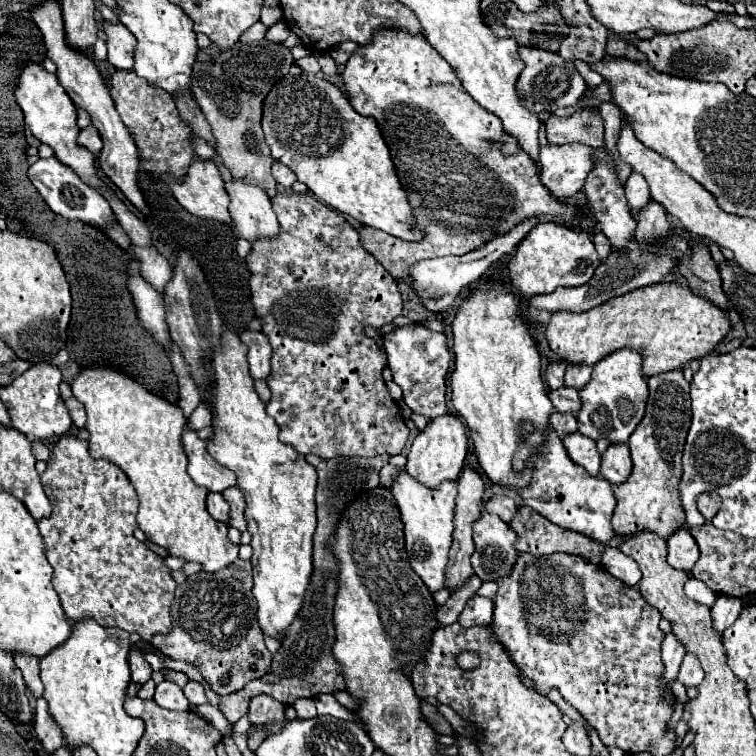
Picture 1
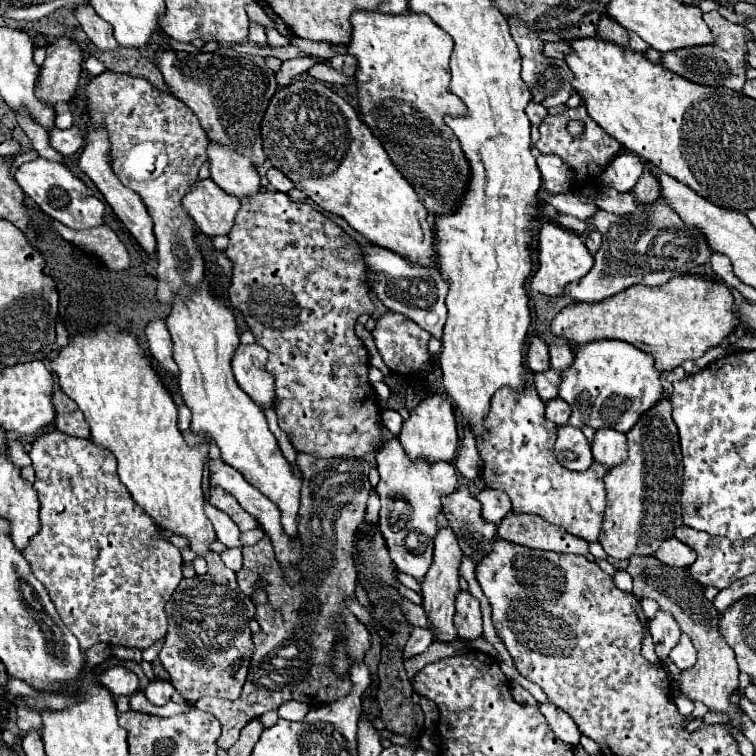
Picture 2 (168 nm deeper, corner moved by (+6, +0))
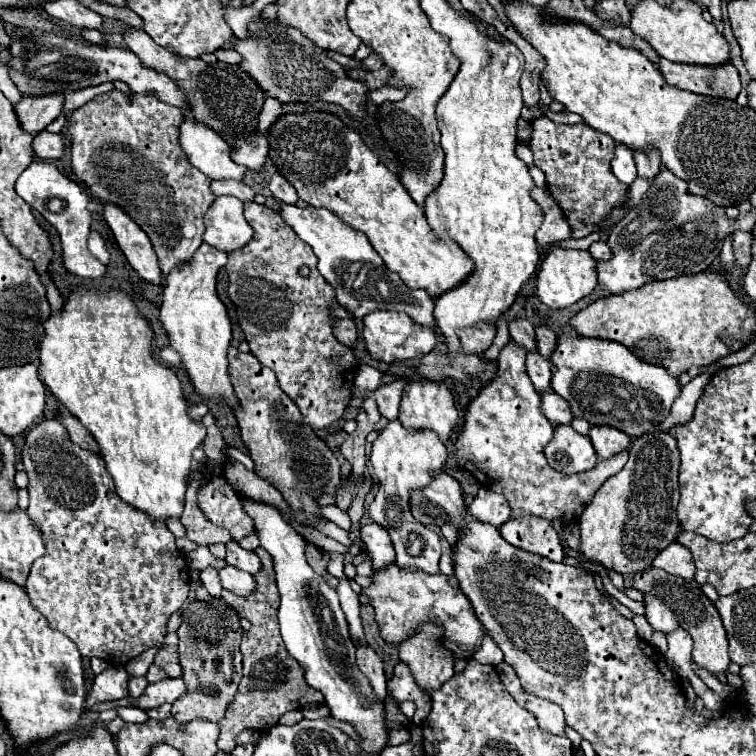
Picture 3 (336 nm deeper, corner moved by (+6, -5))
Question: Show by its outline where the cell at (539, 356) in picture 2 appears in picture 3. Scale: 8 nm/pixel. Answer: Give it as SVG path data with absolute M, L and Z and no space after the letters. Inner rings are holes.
M516 318L508 324L510 336L514 342L518 342L520 346L524 346L528 352L536 350L536 340L534 340L534 326L532 322L528 322L526 318Z

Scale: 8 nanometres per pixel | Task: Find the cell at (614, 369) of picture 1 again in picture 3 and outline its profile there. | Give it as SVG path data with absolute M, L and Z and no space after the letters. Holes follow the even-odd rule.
M558 336L558 346L554 348L554 356L550 360L556 366L556 372L552 374L552 390L560 394L564 400L570 402L572 414L586 418L590 424L610 424L622 432L626 432L632 438L638 438L642 434L652 432L660 422L666 420L670 414L672 402L680 396L680 382L676 376L668 374L662 366L652 366L642 360L638 360L626 346L612 342L612 340L598 340L598 338L570 338L570 336Z

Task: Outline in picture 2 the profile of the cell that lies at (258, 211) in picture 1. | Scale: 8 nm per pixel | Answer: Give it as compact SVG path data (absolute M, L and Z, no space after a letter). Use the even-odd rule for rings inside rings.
M208 145L210 159L210 179L228 195L244 201L252 193L260 191L260 175L250 163L250 159L234 153L232 149L222 149L222 145Z

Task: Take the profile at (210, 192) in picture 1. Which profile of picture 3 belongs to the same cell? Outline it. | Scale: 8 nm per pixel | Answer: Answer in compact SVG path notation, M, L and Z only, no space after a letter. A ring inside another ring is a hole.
M218 196L208 208L204 224L204 242L222 252L234 252L252 238L252 228L242 214L242 202L234 196Z

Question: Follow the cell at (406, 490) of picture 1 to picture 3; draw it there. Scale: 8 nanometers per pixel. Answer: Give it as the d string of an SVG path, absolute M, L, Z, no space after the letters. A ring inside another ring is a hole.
M398 420L386 424L384 430L378 432L378 438L372 442L370 462L378 476L380 490L370 504L370 518L388 530L398 566L416 566L430 574L436 574L440 560L440 538L436 532L422 526L412 514L408 506L408 490L418 490L432 482L434 472L440 472L446 460L446 446L434 436L432 430L406 430Z

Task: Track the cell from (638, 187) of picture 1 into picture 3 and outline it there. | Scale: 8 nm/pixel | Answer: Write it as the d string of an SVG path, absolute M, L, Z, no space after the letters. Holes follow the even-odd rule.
M616 144L616 152L614 152L614 160L612 160L612 172L624 184L632 184L634 178L638 176L636 166L634 166L634 156L632 156L632 150L628 146Z

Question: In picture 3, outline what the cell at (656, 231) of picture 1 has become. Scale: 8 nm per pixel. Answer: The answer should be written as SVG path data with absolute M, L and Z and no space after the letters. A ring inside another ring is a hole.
M646 146L646 150L634 150L634 160L636 160L638 176L642 176L642 178L652 180L660 172L660 158L658 158L658 150L654 150L654 146Z

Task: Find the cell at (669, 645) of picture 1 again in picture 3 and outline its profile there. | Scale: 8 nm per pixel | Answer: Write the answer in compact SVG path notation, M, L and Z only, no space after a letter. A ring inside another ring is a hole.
M646 592L644 594L644 608L646 608L648 622L654 630L666 634L666 632L678 628L678 620L674 618L674 612L658 596Z

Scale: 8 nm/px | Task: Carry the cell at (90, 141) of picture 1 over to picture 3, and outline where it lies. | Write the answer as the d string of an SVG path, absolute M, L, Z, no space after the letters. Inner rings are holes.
M40 132L34 136L32 142L34 154L42 160L58 160L64 154L64 138L60 134L50 134L50 132Z

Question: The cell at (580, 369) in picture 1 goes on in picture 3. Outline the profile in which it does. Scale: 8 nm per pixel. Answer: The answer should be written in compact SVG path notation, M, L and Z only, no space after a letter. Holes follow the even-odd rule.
M544 324L534 326L534 332L536 332L536 338L538 338L538 352L548 358L554 352L554 346L556 346L556 334Z

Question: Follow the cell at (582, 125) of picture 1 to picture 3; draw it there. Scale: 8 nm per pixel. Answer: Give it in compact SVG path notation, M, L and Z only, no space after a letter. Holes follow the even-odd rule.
M546 116L532 120L532 138L528 148L534 154L534 166L546 176L546 186L562 214L570 224L572 238L584 238L598 230L608 230L612 224L608 216L614 208L622 208L628 200L628 186L618 182L610 170L616 142L590 126L556 124Z

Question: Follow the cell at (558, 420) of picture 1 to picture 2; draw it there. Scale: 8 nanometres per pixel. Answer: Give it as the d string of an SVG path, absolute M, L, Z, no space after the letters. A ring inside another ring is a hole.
M560 397L556 401L548 401L546 403L546 419L550 419L552 423L556 423L558 427L566 425L570 419L570 405L566 405L566 401L562 401Z

